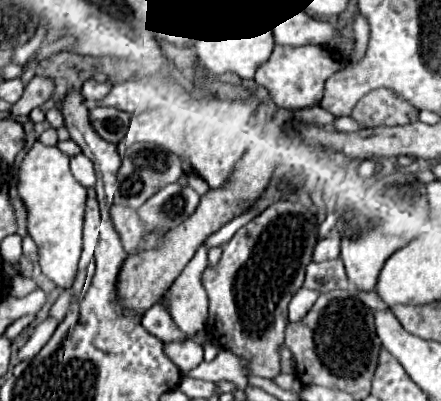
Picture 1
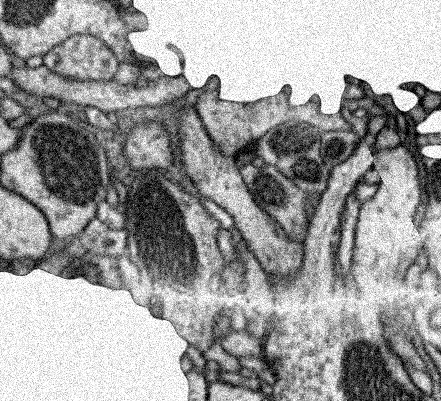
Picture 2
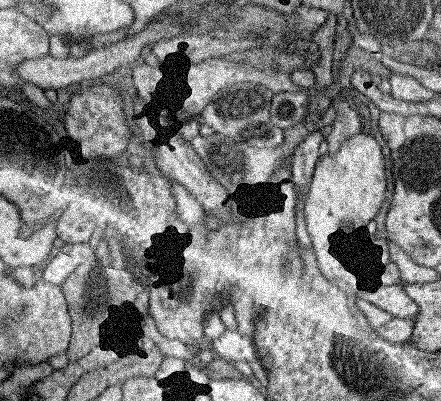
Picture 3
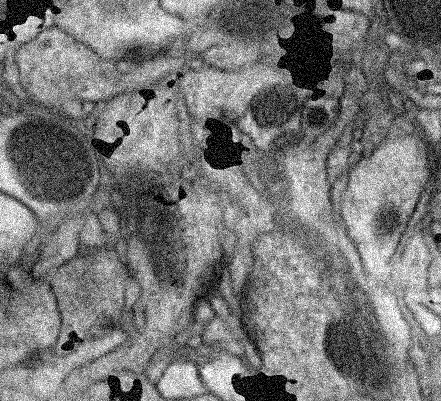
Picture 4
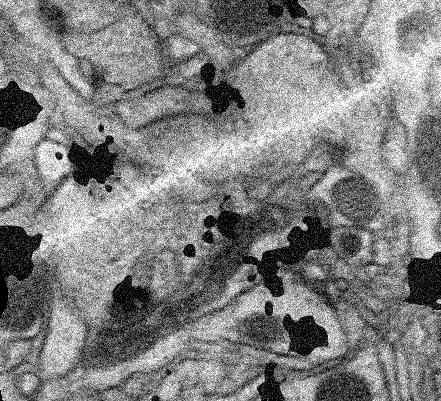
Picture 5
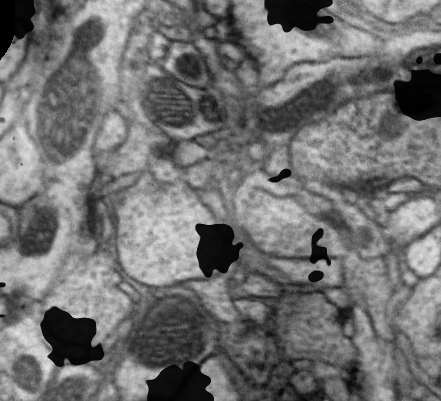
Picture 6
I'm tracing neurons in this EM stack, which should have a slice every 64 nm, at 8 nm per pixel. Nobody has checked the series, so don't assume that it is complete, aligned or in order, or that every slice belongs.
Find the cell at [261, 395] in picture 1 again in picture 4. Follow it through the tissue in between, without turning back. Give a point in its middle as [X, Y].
[156, 370]

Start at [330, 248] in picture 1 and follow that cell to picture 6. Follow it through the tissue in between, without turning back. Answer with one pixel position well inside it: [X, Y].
[258, 284]

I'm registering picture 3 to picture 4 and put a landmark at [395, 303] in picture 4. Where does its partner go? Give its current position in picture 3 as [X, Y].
[345, 303]

